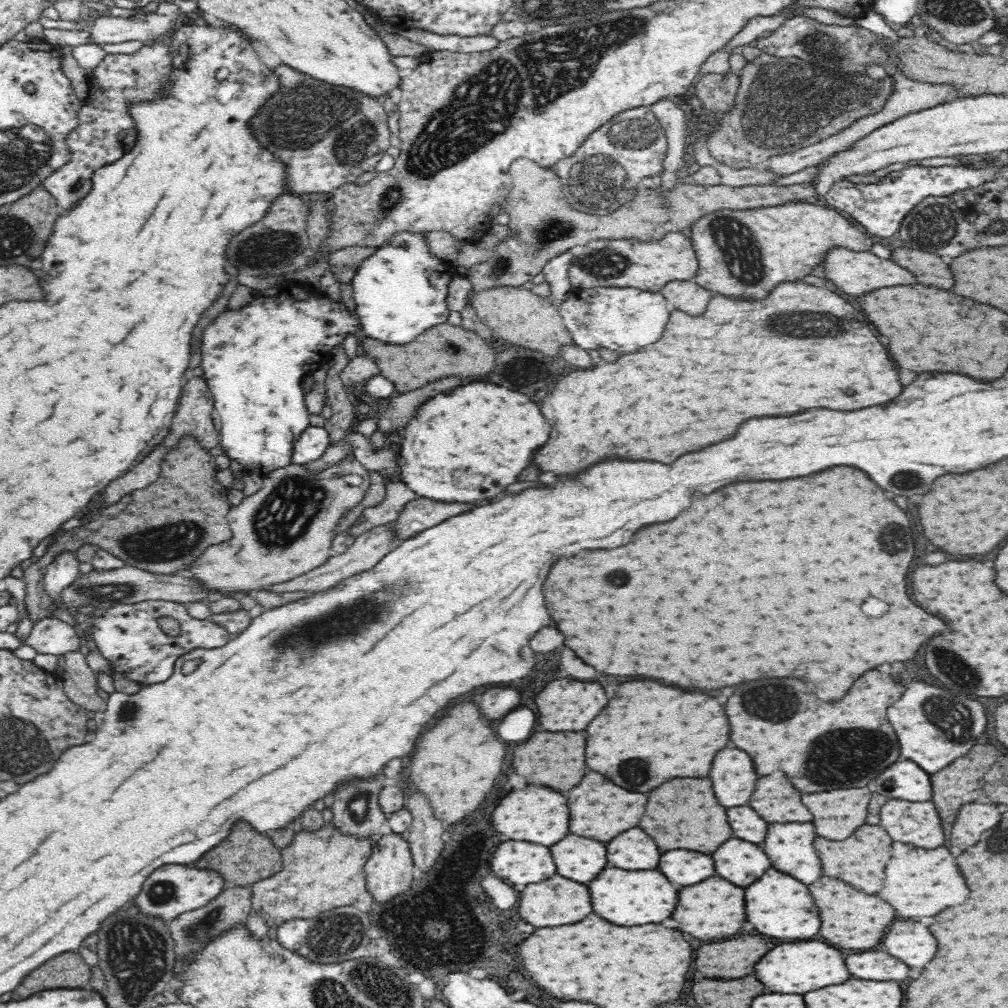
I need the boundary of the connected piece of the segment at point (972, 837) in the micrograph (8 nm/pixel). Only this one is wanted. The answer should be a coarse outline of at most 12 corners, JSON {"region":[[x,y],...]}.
{"region":[[989,796],[962,805],[950,840],[974,846],[1002,814]]}

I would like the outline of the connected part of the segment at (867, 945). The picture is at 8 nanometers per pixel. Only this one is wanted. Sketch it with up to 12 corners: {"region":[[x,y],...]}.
{"region":[[822,876],[808,886],[820,936],[844,950],[870,950],[894,908]]}

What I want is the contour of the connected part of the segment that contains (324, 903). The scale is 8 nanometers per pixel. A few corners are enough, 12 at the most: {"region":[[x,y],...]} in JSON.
{"region":[[302,830],[250,886],[272,928],[353,906],[372,840]]}

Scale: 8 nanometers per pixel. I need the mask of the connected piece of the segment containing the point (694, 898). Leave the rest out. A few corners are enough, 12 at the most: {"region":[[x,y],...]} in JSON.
{"region":[[712,876],[678,892],[678,930],[700,940],[740,932],[742,888]]}

